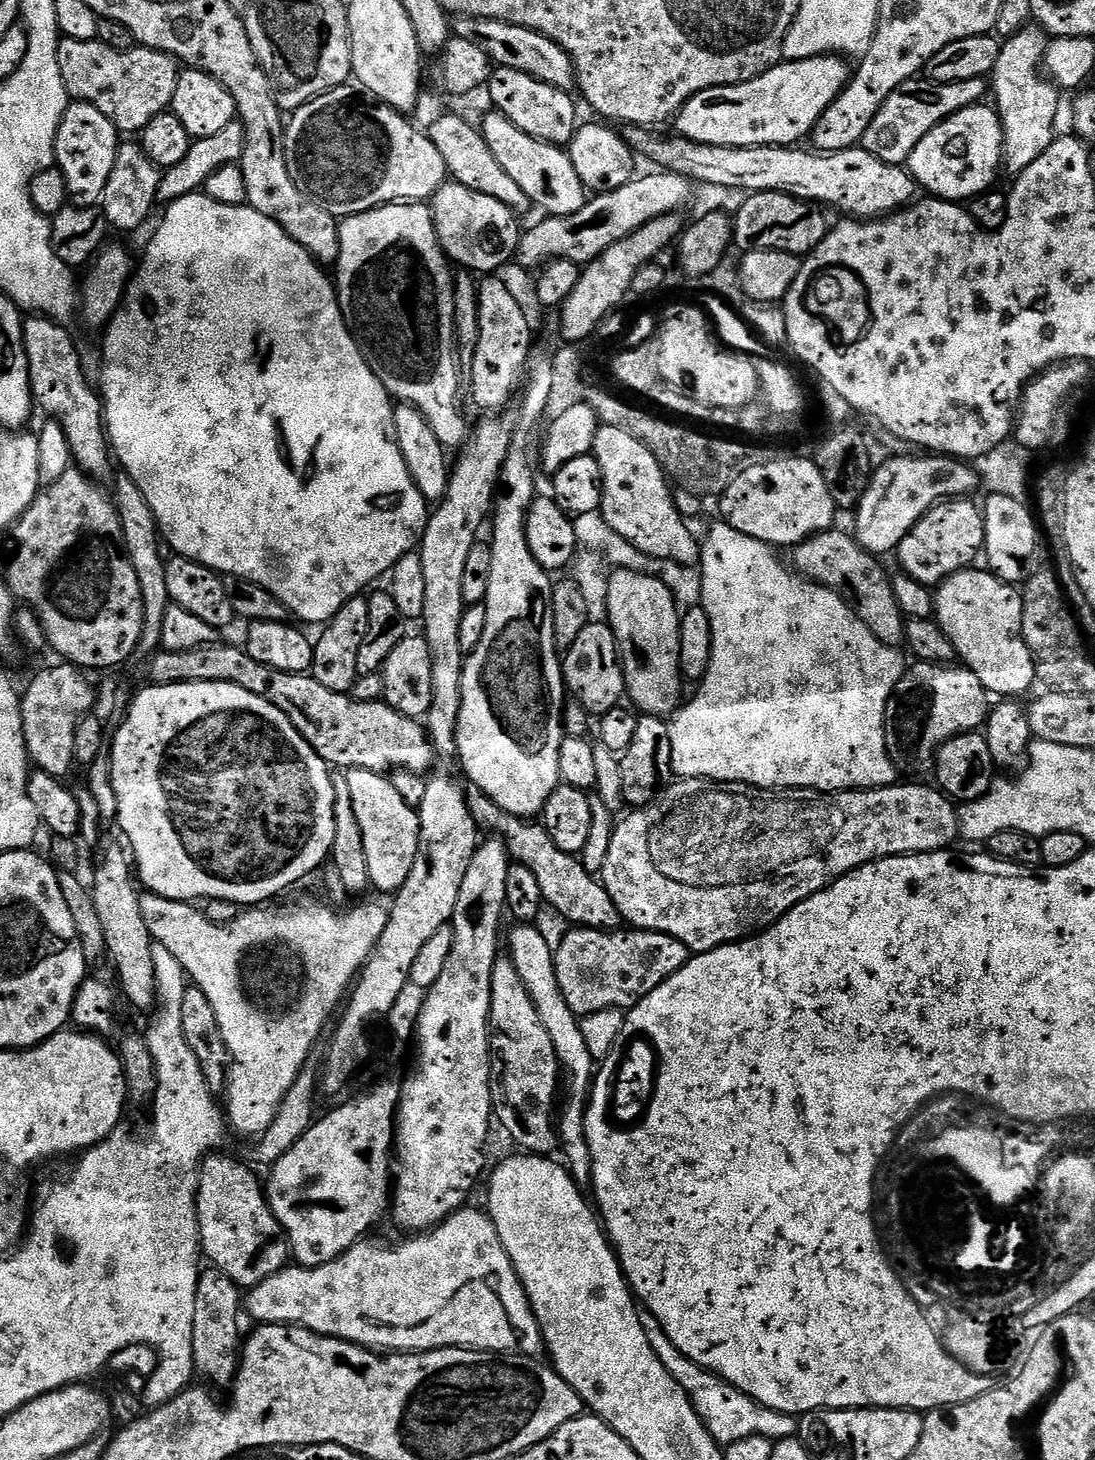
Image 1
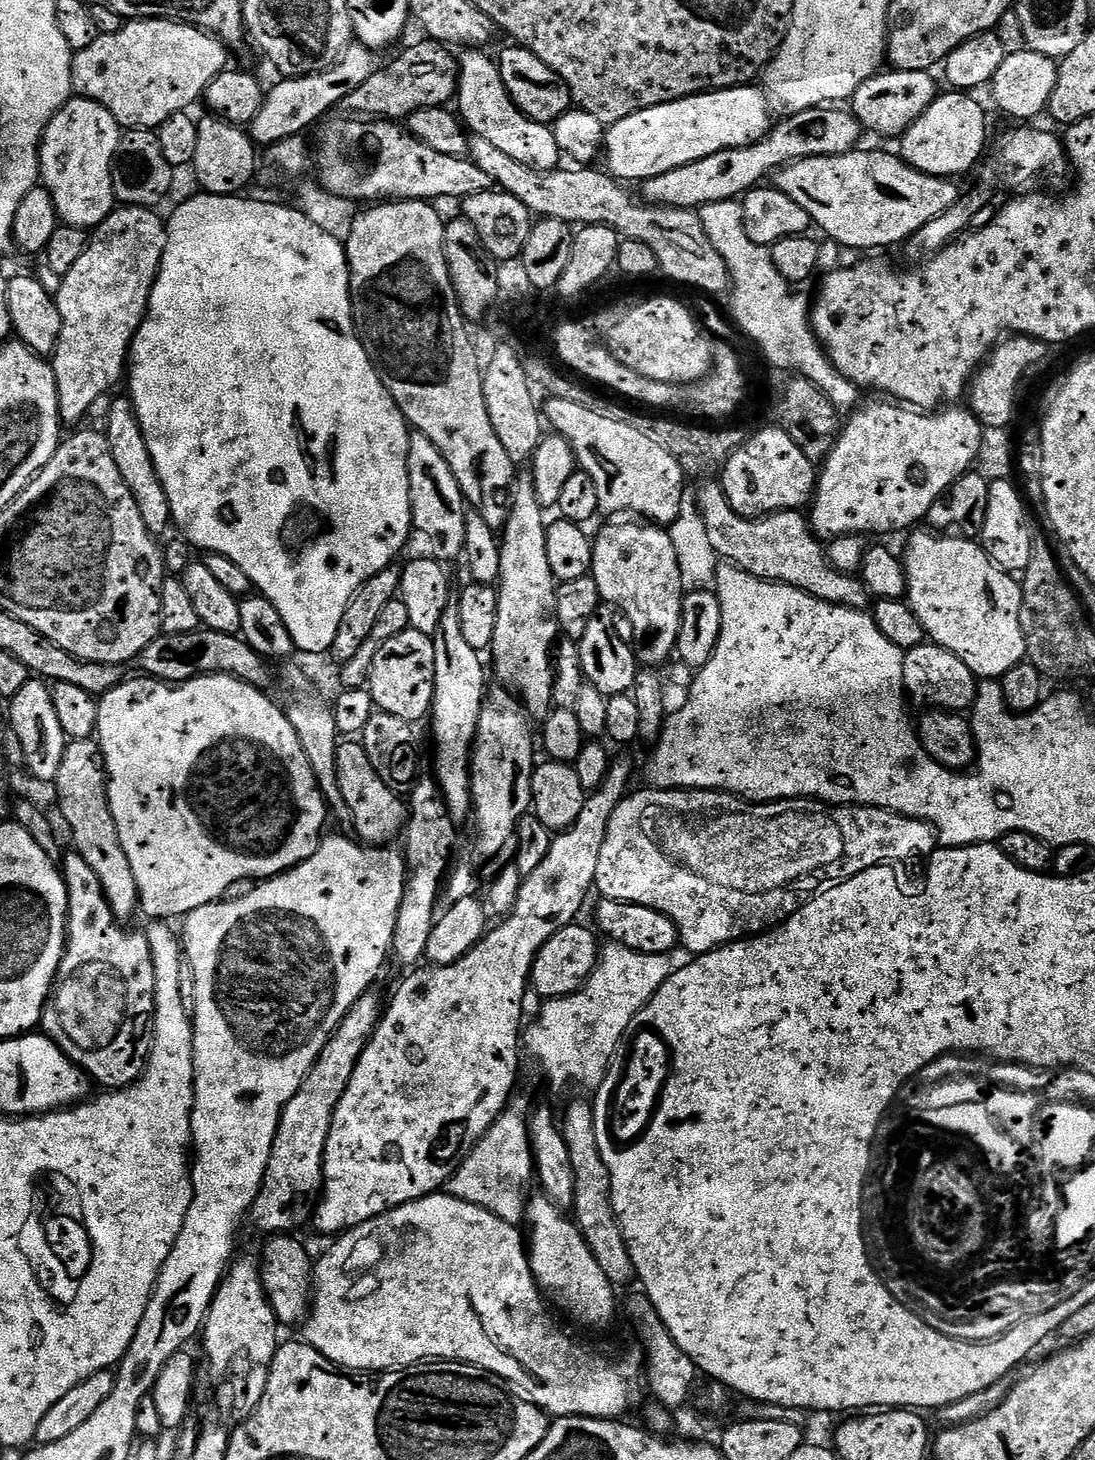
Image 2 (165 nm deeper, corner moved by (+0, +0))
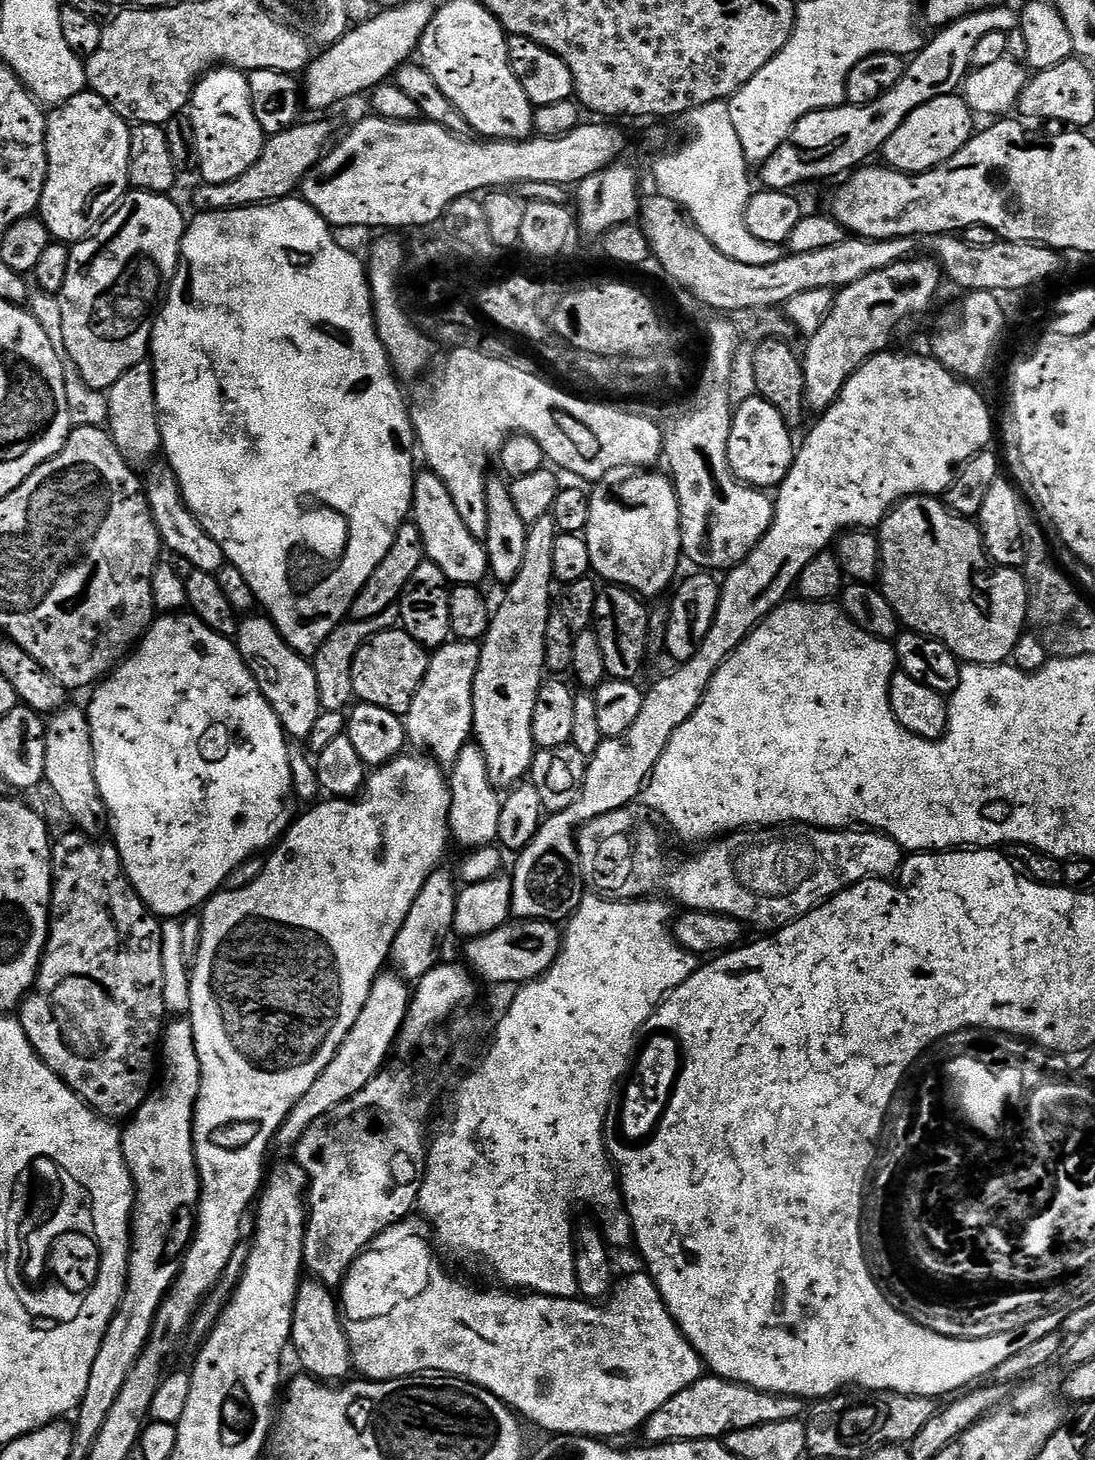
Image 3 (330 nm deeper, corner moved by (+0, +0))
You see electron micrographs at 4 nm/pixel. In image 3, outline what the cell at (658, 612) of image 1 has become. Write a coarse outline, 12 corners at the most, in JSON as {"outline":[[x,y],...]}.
{"outline":[[640,470],[591,489],[592,572],[641,598],[682,559],[676,485]]}

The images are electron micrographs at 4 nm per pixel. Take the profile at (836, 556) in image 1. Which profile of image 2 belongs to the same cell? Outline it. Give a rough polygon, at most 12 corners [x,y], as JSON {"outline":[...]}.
{"outline":[[723,483],[695,489],[721,561],[861,610],[803,511],[739,516]]}

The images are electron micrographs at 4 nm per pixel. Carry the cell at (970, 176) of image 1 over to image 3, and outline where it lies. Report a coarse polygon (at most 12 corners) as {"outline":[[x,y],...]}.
{"outline":[[963,95],[918,106],[890,134],[883,163],[928,172],[974,135]]}

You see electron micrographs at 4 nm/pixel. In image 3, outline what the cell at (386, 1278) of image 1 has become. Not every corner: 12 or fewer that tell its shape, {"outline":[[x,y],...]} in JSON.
{"outline":[[399,1220],[338,1300],[361,1377],[547,1434],[641,1427],[706,1365],[647,1271],[483,1292]]}

